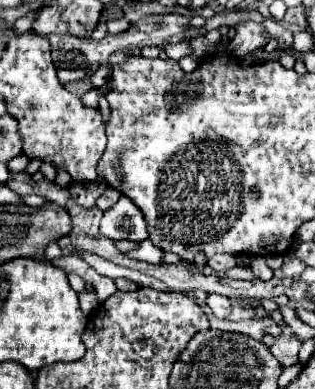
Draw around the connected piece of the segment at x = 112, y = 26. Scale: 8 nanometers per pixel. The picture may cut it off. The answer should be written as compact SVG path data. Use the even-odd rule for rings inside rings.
M119 17L119 19L109 19L107 21L107 29L109 29L109 35L117 35L117 33L123 33L131 27L131 23L125 19L125 17Z

